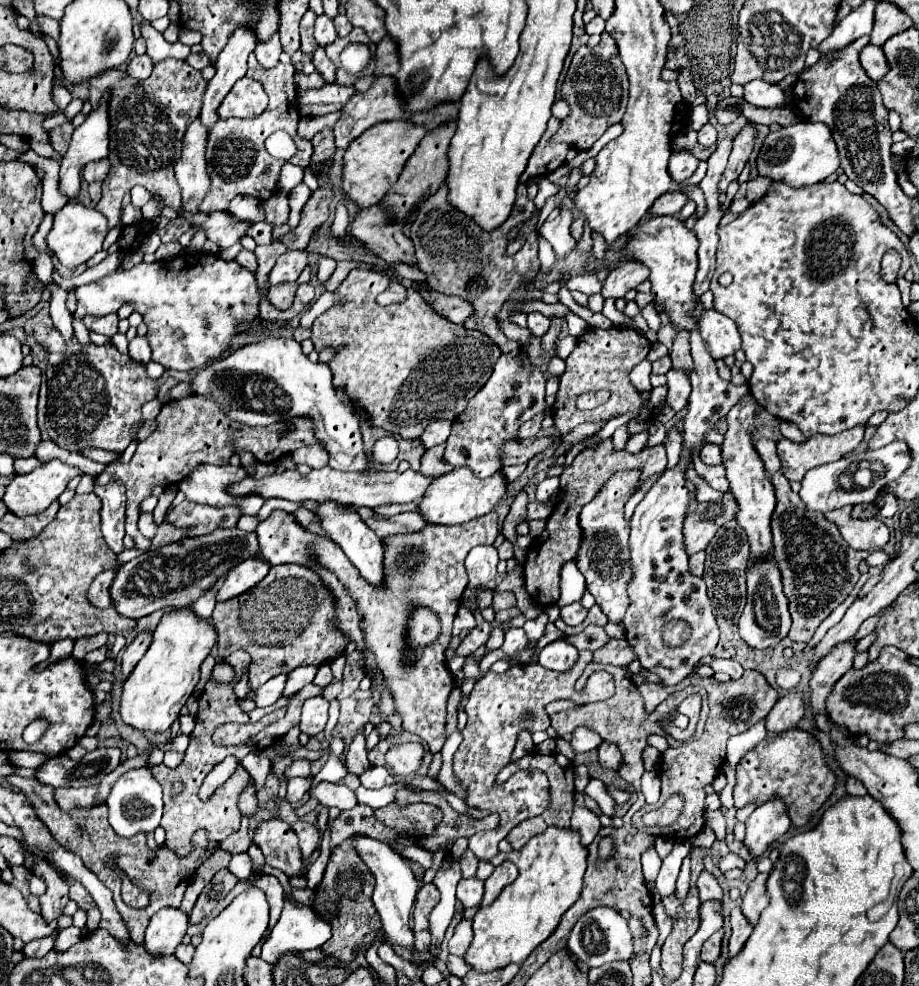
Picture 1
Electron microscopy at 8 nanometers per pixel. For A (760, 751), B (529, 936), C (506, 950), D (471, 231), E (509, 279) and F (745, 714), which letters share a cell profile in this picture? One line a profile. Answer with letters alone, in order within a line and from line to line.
A
B C
D E
F

